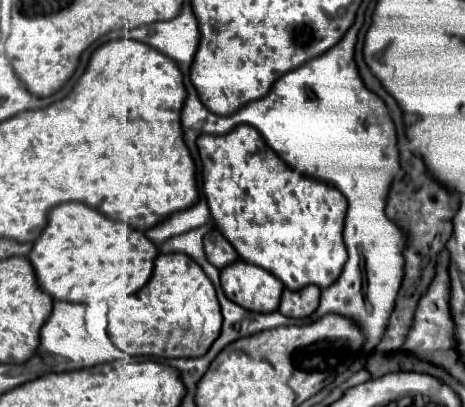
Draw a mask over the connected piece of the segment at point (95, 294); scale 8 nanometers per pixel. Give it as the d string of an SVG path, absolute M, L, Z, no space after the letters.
M62 203L50 211L48 225L42 231L40 239L36 239L28 259L36 271L38 285L50 297L88 305L88 303L108 301L116 293L136 293L138 289L142 289L152 275L156 255L158 247L142 231L136 231L122 221L110 219L84 203Z

